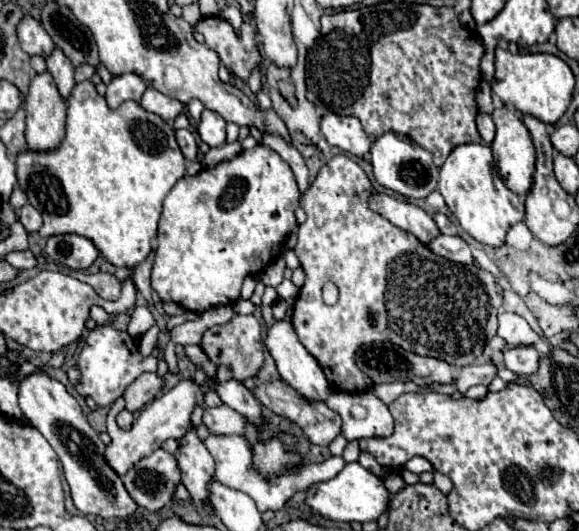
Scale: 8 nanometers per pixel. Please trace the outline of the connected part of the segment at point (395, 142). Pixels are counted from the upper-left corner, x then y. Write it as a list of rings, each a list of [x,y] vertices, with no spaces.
[[[388,132],[384,136],[380,136],[374,144],[372,144],[372,170],[374,170],[374,178],[378,180],[380,186],[402,194],[404,198],[426,198],[428,194],[432,194],[436,190],[438,184],[438,168],[432,162],[432,154],[428,150],[424,150],[422,146],[418,146],[416,142],[408,140],[406,136]]]

